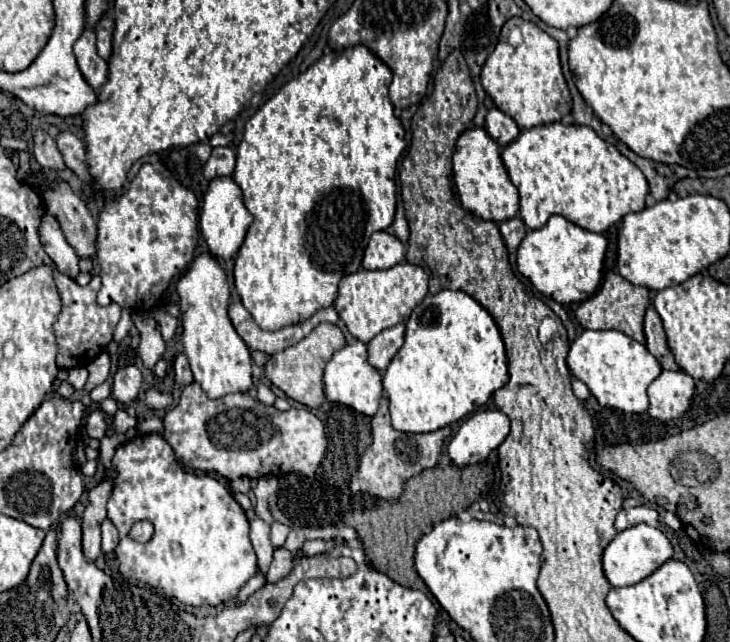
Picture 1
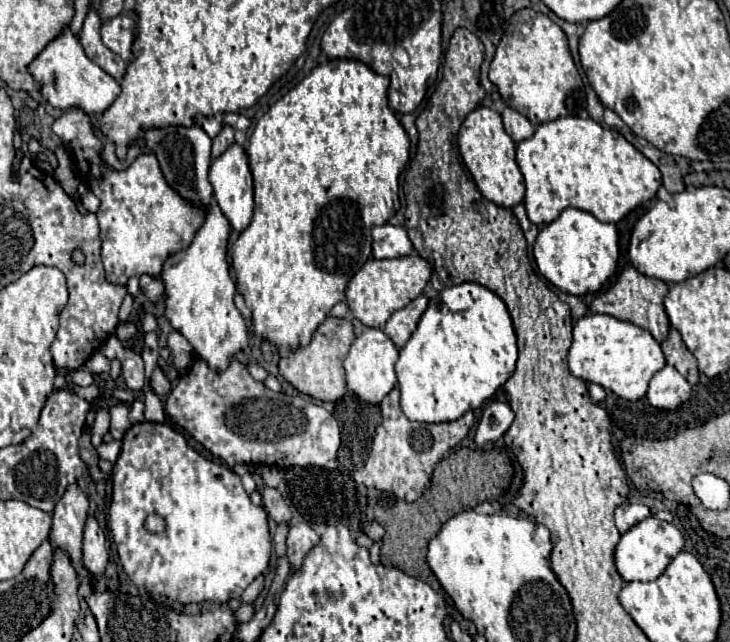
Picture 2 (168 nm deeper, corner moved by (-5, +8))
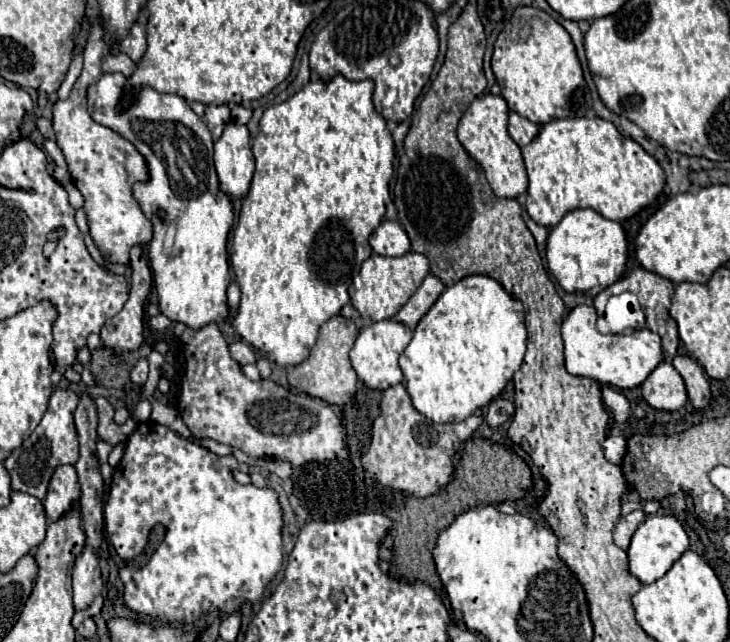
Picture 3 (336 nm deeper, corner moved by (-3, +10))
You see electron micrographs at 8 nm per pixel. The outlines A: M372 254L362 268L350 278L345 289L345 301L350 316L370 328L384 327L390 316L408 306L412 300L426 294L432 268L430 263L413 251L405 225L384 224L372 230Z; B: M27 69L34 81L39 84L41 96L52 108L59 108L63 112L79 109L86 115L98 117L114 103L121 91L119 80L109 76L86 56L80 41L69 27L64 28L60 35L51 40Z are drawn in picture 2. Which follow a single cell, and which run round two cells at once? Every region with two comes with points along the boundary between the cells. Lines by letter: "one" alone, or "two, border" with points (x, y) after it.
A: two, border (413, 253), (391, 258), (377, 259), (372, 257)
B: one

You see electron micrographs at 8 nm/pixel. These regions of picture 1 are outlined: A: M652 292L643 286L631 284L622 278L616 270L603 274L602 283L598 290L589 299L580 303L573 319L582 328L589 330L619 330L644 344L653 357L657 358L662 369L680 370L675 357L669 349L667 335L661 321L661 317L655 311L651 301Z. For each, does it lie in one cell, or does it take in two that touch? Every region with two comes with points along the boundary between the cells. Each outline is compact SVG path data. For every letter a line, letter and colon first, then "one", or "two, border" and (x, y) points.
A: two, border (651, 305), (645, 310), (643, 318), (644, 343)

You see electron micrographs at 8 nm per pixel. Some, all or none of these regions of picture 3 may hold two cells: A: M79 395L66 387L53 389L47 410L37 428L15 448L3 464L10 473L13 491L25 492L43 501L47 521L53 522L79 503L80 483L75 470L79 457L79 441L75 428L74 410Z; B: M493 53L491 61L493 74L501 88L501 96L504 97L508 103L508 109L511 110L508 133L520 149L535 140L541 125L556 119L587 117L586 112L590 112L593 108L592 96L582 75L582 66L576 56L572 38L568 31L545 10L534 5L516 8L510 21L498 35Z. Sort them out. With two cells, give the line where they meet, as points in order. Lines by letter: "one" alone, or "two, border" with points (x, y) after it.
A: two, border (74, 465), (61, 463), (53, 470), (48, 480), (43, 500)
B: two, border (511, 111), (527, 117), (539, 126)

